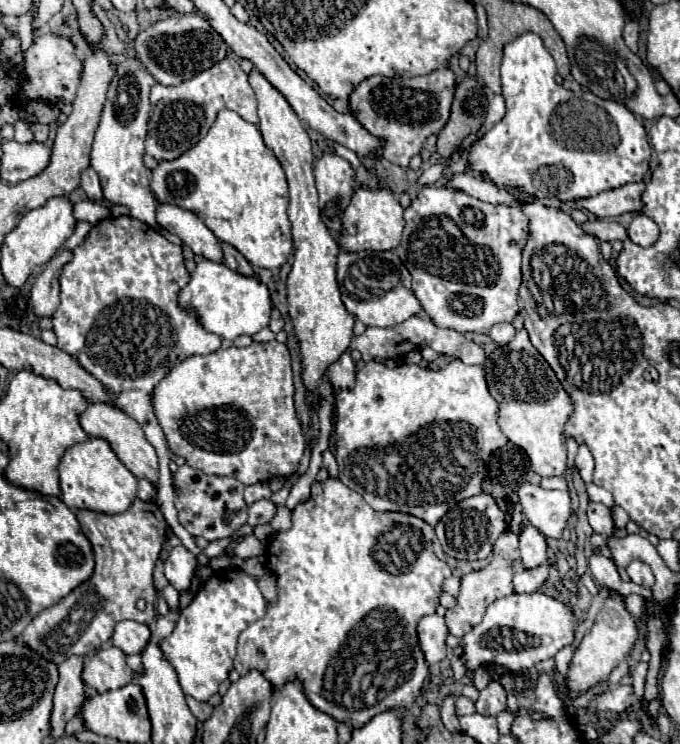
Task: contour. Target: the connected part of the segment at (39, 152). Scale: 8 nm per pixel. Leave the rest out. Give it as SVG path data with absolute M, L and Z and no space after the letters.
M9 140L1 142L1 148L3 148L1 178L5 178L11 184L41 174L47 168L47 162L51 162L51 148L35 140L27 144Z

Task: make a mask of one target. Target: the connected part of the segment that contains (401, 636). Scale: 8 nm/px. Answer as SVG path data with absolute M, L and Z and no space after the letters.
M325 480L325 482L315 482L311 486L311 498L301 502L293 514L291 514L293 526L285 532L277 532L275 538L267 544L265 550L265 558L267 558L267 568L275 574L277 578L277 602L267 602L267 614L259 620L253 622L247 630L243 630L243 634L239 636L237 642L237 656L235 656L235 670L245 676L249 674L253 668L259 670L273 686L273 690L277 690L279 686L299 680L303 684L305 696L307 700L319 710L329 714L331 718L335 718L337 722L343 722L351 728L361 728L363 724L367 724L375 714L395 708L399 710L403 708L411 708L421 684L427 676L427 662L423 658L423 652L419 648L419 640L417 640L417 622L421 616L425 614L433 614L435 606L439 604L439 594L441 594L441 584L445 578L451 576L449 566L439 560L433 554L433 540L435 540L435 532L433 526L425 524L423 520L409 516L409 514L399 514L399 512L375 512L355 490L347 488L345 484L341 484L339 480Z

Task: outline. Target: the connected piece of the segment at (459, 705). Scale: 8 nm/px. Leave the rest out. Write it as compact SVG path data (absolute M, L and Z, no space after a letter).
M459 696L455 700L455 712L457 716L467 716L467 714L475 714L475 704L471 700L467 700L465 696Z

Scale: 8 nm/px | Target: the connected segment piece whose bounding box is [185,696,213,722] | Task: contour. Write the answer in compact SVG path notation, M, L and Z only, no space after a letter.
M187 696L185 700L187 700L187 706L189 706L189 710L193 712L193 716L197 720L203 722L203 720L207 720L211 716L211 712L213 712L213 706L211 704L203 704L203 702L199 702L199 700L191 698L191 696Z

